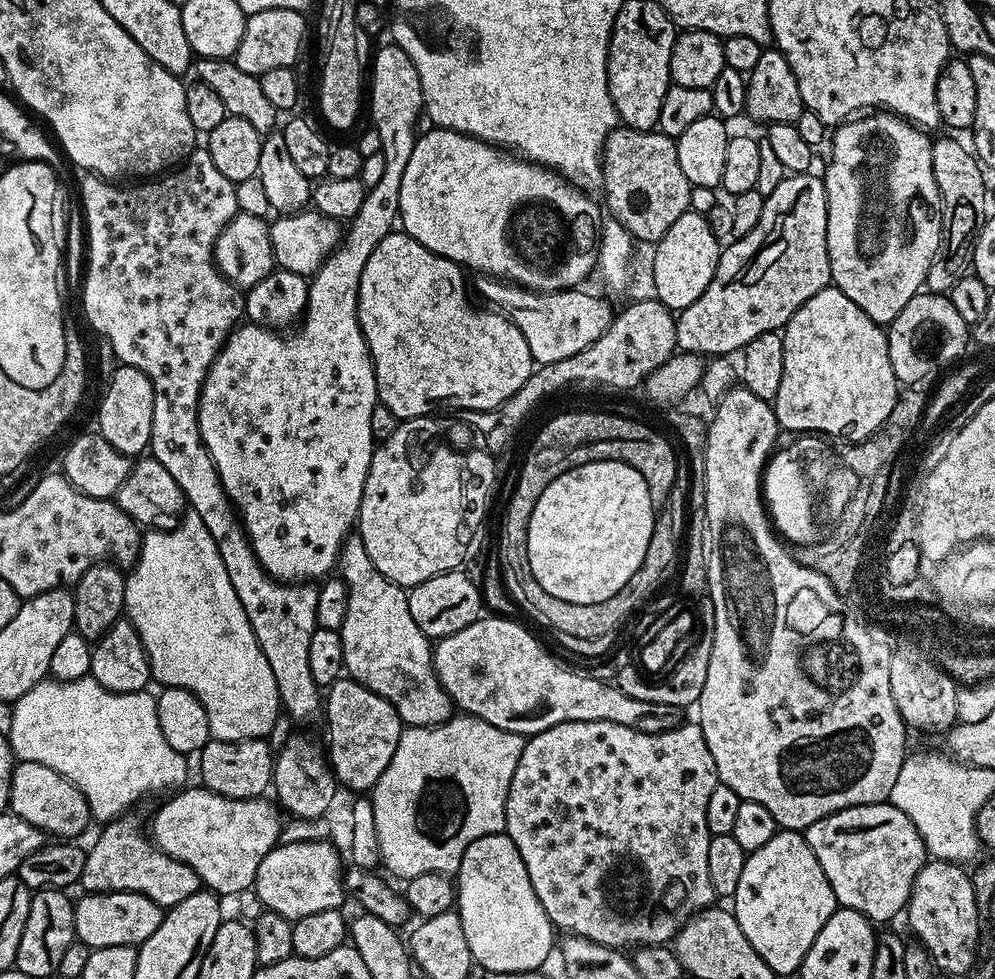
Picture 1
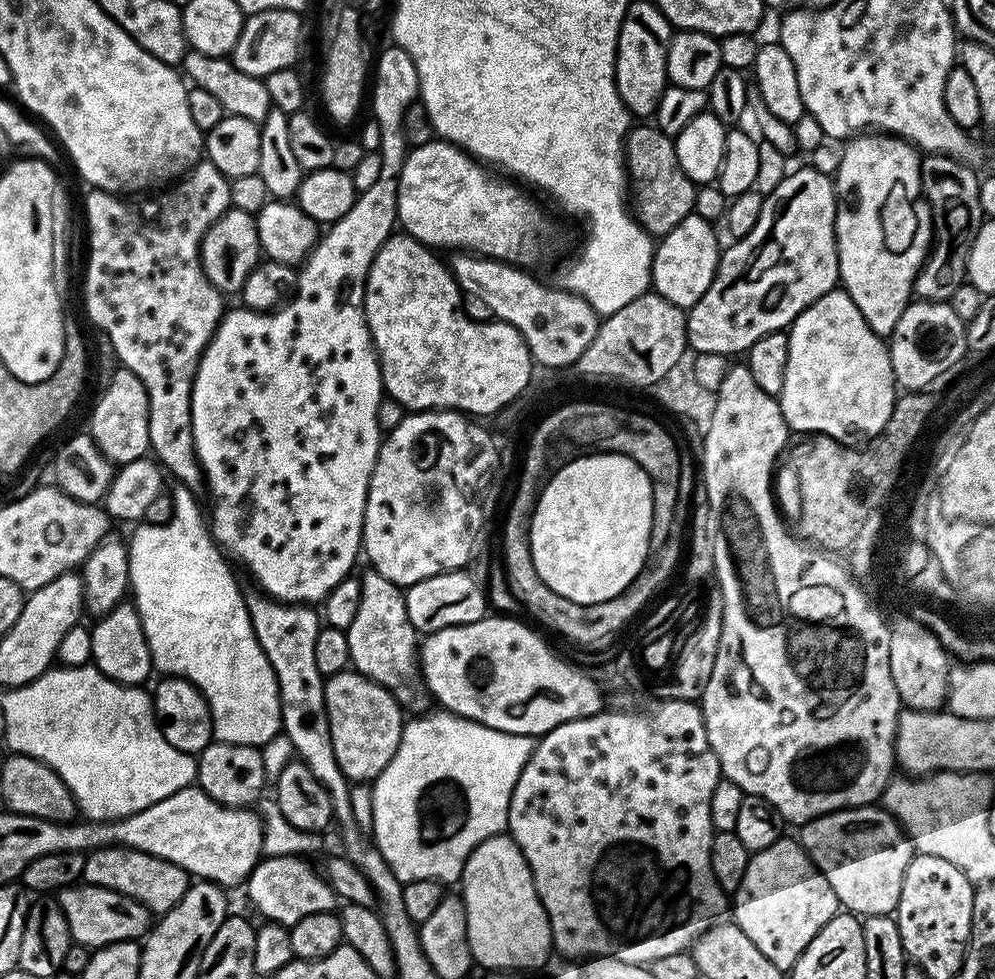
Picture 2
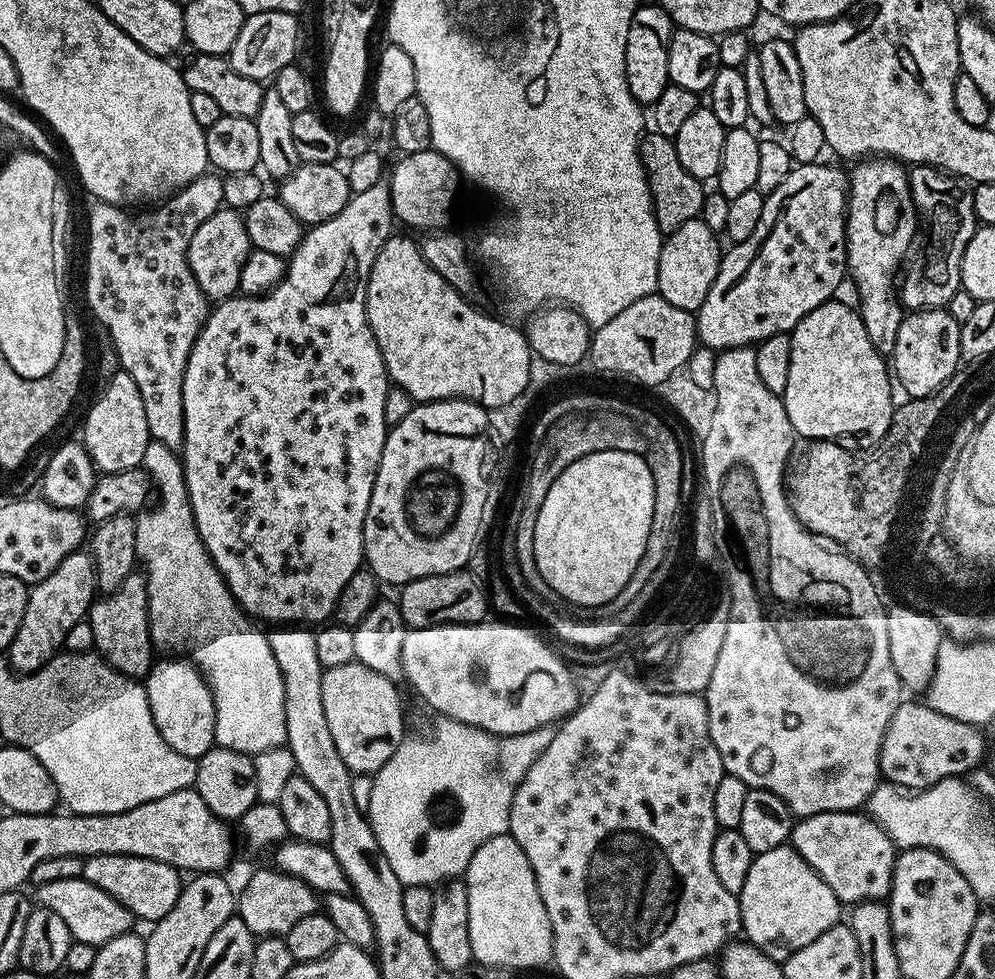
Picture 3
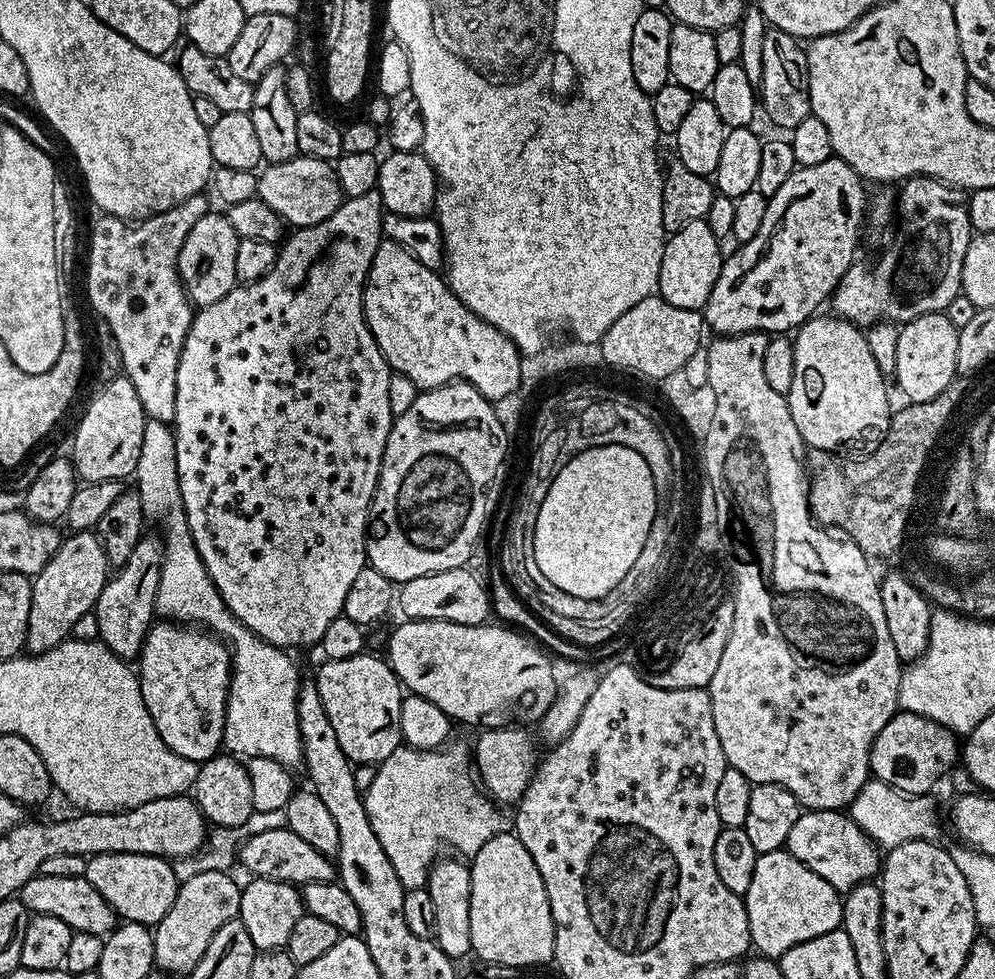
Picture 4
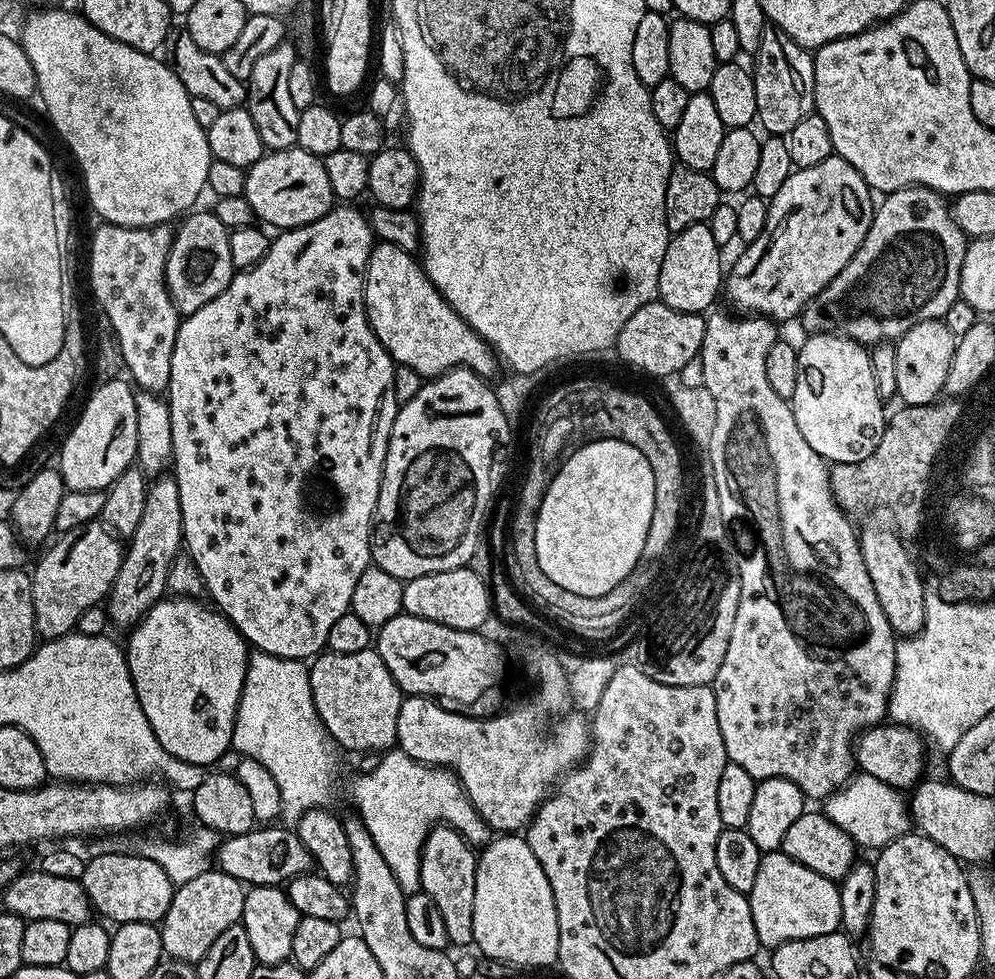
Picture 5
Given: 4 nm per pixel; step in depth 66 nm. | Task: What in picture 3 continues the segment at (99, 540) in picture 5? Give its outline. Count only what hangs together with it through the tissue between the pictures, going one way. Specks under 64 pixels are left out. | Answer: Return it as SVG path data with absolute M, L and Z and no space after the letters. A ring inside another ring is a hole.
M87 551L71 552L50 574L50 578L42 578L42 582L31 585L26 602L26 614L22 614L22 626L18 626L18 634L14 642L7 648L6 655L9 665L17 673L37 672L46 662L50 662L64 648L64 639L73 629L74 624L83 621L92 607L93 600L97 599L96 568L92 565L91 555Z

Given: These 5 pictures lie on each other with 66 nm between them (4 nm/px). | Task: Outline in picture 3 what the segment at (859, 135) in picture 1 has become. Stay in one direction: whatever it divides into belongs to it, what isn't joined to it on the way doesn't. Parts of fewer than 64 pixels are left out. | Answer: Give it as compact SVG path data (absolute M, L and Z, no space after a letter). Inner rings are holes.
M864 158L853 168L856 169L848 176L848 211L844 218L847 275L856 283L856 292L860 295L858 311L864 320L866 334L870 334L874 350L888 358L894 350L894 342L898 342L898 326L906 315L898 303L898 288L894 281L916 236L918 213L903 163L891 158Z

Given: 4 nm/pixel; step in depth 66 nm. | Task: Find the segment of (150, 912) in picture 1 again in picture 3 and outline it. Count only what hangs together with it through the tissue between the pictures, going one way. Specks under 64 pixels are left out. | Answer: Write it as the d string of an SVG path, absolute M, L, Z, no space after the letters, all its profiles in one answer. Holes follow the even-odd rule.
M83 876L62 878L59 882L46 882L39 885L35 891L35 903L41 908L54 910L54 914L58 914L58 918L62 918L62 922L66 922L73 940L99 946L110 942L110 938L118 938L118 934L133 931L132 912L126 910L126 906L122 906L122 902L118 902L118 898L106 894L106 890L94 886Z

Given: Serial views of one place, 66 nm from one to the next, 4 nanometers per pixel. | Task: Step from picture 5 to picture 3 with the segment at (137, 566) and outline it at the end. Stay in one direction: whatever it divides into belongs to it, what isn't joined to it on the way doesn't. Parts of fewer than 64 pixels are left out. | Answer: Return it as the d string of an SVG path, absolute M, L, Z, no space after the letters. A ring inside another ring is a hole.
M143 571L131 572L118 590L93 600L86 620L93 631L93 649L97 656L131 680L147 677L154 663L154 645L148 629L148 578Z

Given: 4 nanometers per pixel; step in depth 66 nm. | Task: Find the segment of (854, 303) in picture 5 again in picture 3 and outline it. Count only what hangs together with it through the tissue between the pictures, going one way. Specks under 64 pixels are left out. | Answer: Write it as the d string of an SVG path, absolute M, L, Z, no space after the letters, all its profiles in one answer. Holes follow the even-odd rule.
M918 164L911 169L908 172L908 185L917 213L923 223L924 220L928 223L928 240L932 244L926 245L920 256L913 255L907 261L898 280L898 300L908 310L944 308L950 298L961 291L962 254L966 254L966 246L978 227L974 214L973 185L929 164Z

